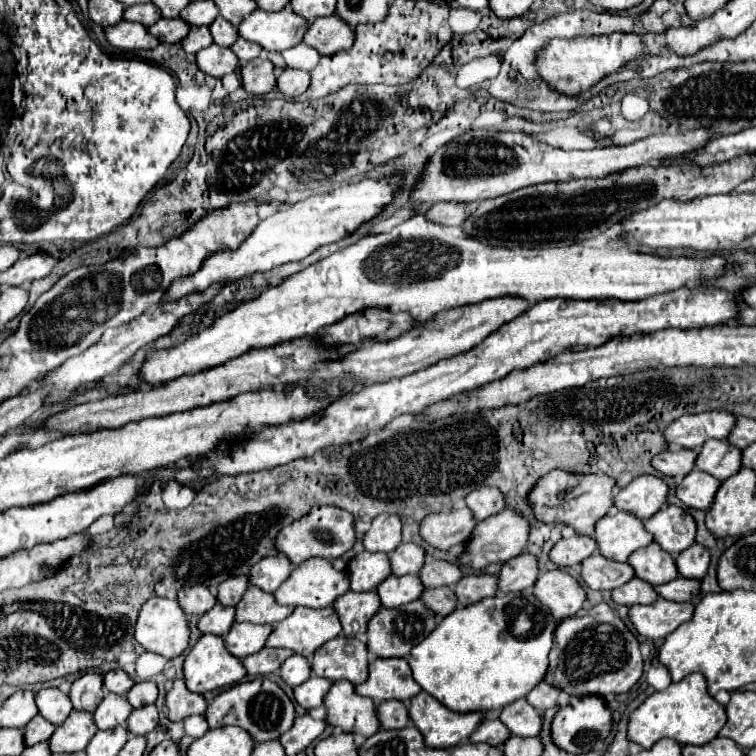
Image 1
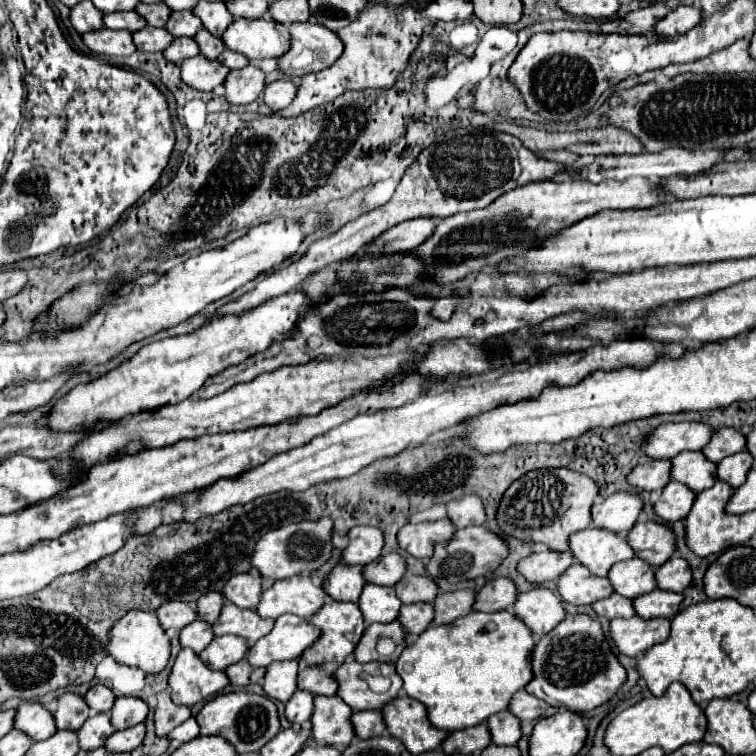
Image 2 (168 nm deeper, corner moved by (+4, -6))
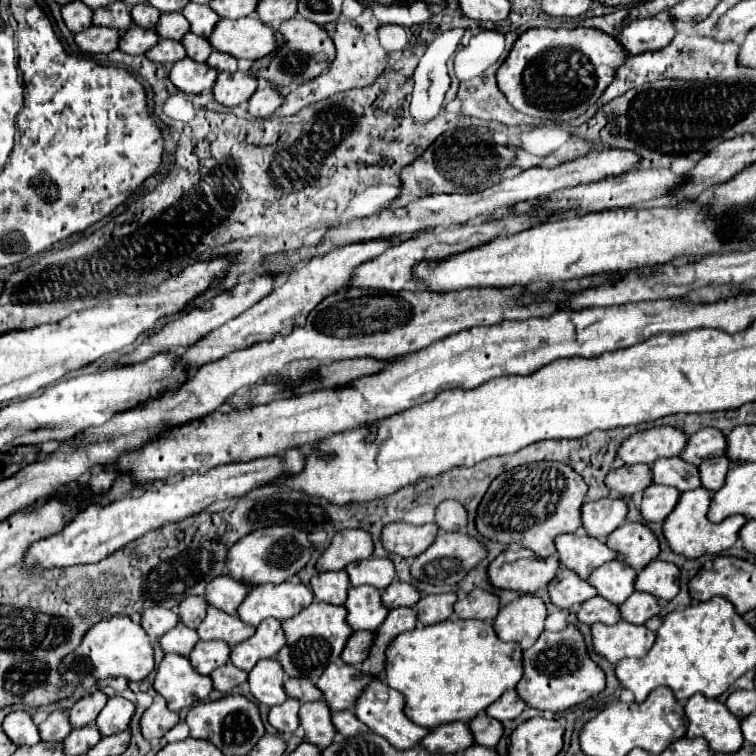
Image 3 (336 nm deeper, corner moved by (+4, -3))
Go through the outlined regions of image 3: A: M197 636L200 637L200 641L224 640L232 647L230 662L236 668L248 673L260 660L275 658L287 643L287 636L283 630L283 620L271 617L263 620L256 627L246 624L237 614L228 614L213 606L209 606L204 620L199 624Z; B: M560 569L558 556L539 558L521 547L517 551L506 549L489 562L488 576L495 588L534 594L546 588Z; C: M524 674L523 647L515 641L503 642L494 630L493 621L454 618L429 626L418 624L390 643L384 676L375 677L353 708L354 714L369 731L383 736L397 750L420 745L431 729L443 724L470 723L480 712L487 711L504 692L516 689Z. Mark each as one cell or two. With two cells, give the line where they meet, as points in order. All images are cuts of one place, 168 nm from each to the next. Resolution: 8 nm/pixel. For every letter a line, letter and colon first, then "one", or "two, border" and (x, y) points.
A: two, border (257, 627), (253, 634), (232, 647)
B: one
C: two, border (384, 676), (383, 678), (386, 682), (403, 696), (404, 713), (415, 723), (430, 729)

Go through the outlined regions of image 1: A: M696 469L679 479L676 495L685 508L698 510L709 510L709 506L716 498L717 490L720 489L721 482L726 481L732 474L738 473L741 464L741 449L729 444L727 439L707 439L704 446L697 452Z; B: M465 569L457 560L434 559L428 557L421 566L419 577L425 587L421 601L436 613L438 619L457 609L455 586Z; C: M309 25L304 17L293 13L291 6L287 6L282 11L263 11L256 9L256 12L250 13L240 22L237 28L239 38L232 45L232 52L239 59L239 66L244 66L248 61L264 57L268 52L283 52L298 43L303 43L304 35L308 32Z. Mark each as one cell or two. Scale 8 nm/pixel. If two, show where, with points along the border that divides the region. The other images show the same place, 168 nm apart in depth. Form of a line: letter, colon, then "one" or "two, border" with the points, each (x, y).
A: two, border (697, 468), (709, 472), (720, 482)
B: two, border (453, 587), (451, 585), (442, 585), (425, 588)
C: two, border (239, 38), (242, 37), (257, 43), (264, 53)

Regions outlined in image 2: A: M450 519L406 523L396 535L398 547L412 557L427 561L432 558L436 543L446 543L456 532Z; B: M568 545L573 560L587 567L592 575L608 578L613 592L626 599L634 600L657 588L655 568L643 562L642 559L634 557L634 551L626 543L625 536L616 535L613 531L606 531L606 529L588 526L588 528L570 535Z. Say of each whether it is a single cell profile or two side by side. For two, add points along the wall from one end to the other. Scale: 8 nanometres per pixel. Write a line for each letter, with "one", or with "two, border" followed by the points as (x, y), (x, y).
A: one
B: two, border (633, 558), (616, 562), (607, 571), (606, 576)

